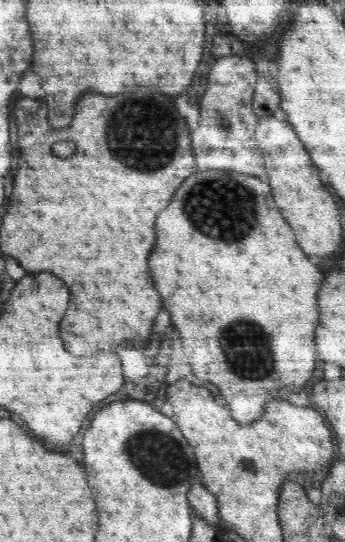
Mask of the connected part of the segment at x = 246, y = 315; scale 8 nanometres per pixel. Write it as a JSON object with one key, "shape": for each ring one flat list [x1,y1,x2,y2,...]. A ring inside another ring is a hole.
{"shape":[[204,172,204,174,192,176,174,194,168,208,158,214,158,218,156,218,156,234,158,234,158,244,156,244,156,248,152,252,152,258,150,258,150,274,154,278,156,290,160,292,164,308,172,314,172,322,174,322,176,330,182,336,182,348,184,348,184,356,186,356,188,364,192,366,191,372,194,372,196,378,200,378,199,380,212,382,218,387,221,392,220,398,226,400,224,404,228,406,230,416,234,420,238,420,240,424,252,424,262,416,262,412,264,412,264,408,266,408,266,404,270,400,278,400,278,398,288,400,290,394,300,392,300,388,306,386,306,382,312,378,312,374,316,370,314,328,316,328,316,322,318,322,318,312,316,312,318,310,318,290,320,290,320,286,324,282,324,274,308,260,308,256,296,244,296,238,294,238,290,226,286,224,286,220,282,218,282,214,276,208,276,202,272,200,270,186,266,182,262,182,260,178,246,176,246,174]]}

